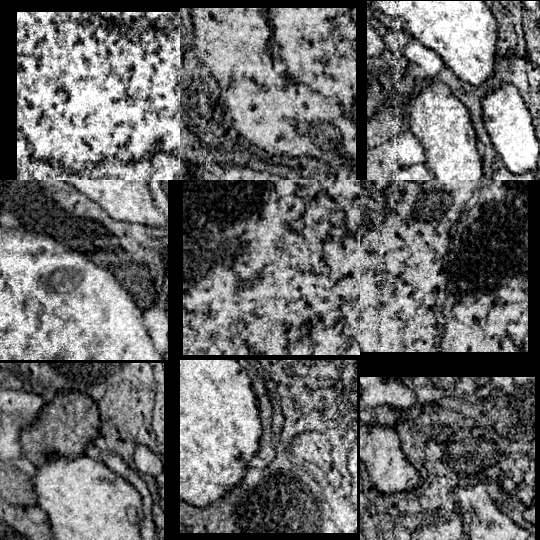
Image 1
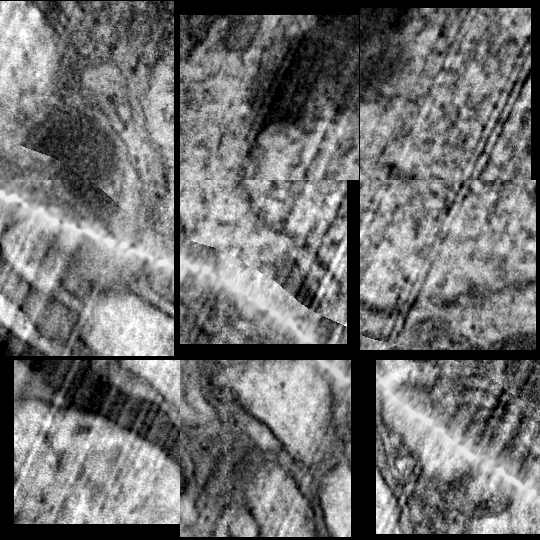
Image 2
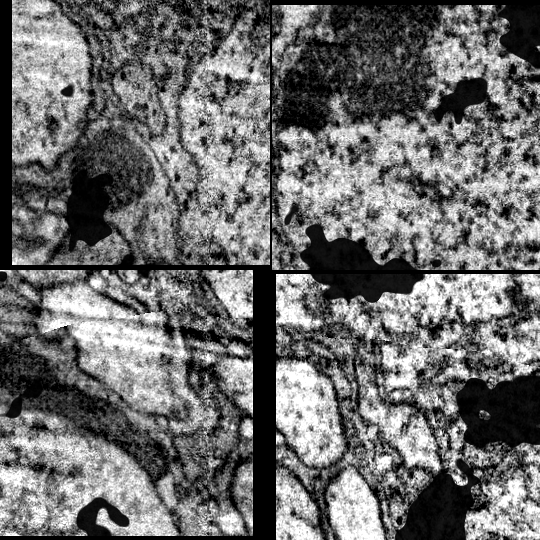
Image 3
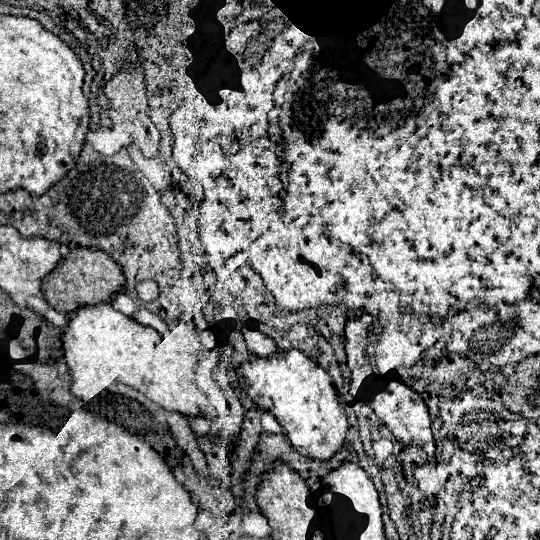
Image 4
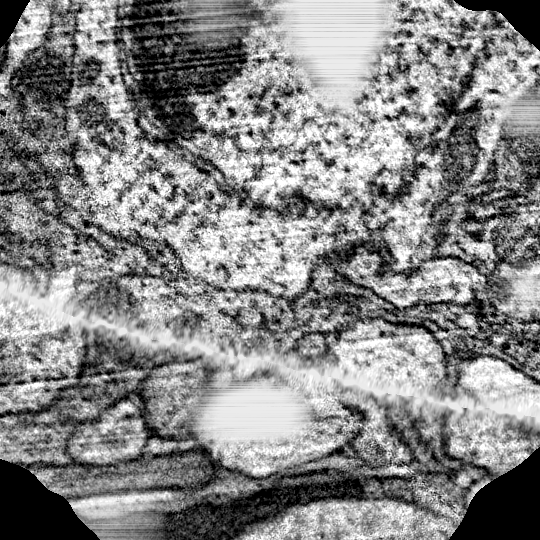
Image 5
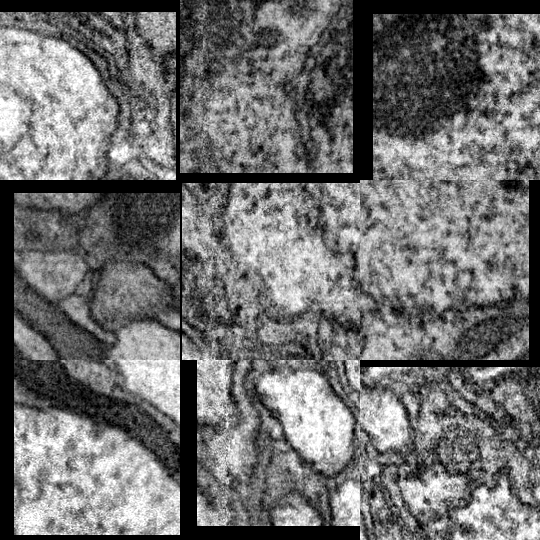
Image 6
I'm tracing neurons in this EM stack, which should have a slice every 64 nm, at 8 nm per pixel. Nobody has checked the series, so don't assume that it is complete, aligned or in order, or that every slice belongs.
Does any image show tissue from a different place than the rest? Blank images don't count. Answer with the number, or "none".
none

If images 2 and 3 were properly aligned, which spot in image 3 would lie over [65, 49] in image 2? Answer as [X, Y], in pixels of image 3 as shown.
[94, 57]

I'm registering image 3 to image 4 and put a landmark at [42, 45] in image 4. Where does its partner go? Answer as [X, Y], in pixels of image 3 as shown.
[54, 27]

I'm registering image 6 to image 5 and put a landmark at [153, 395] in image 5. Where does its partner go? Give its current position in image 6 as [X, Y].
[108, 270]

